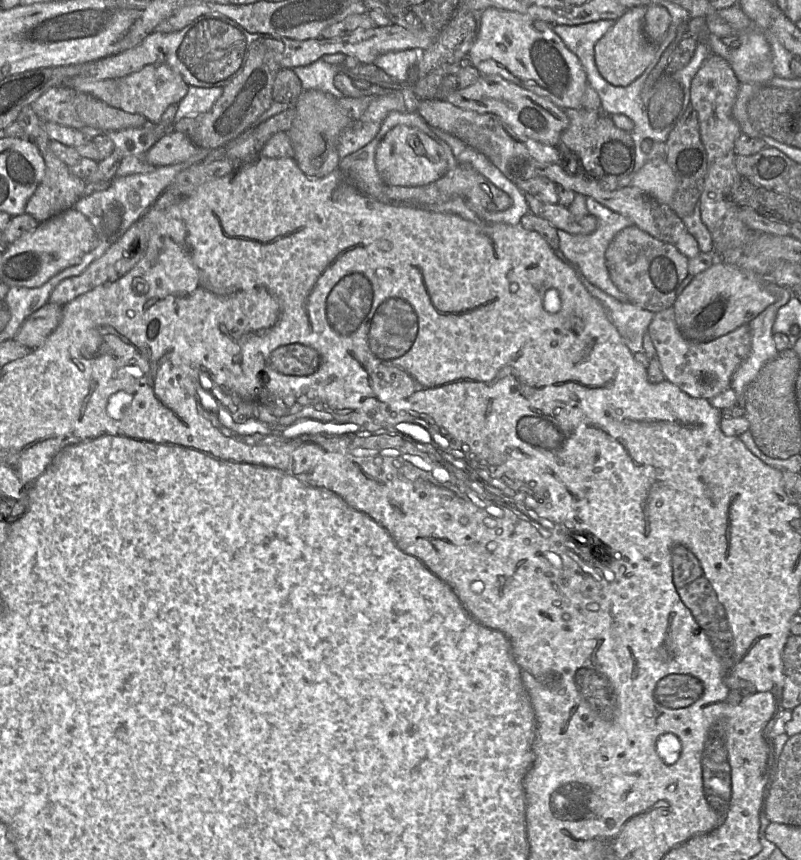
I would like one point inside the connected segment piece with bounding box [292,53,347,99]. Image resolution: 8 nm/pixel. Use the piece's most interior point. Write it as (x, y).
(319, 75)

